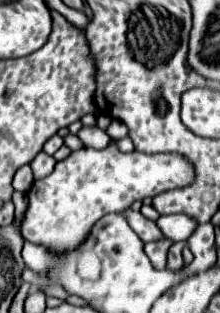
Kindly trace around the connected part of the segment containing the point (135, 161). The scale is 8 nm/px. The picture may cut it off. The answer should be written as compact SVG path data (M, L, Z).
M110 141L108 147L100 151L90 147L72 151L72 155L64 161L56 163L48 177L34 181L28 191L22 237L30 243L46 247L54 255L70 253L88 239L94 223L106 213L120 213L134 201L188 187L194 183L194 177L194 165L180 153L122 153L116 141Z

